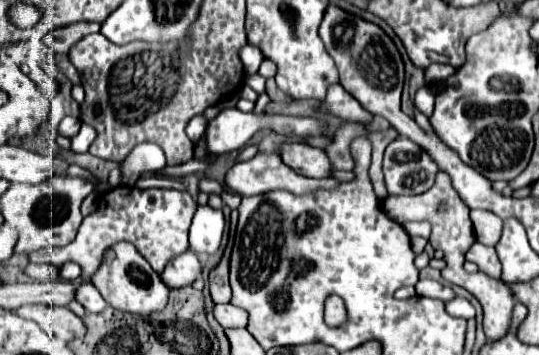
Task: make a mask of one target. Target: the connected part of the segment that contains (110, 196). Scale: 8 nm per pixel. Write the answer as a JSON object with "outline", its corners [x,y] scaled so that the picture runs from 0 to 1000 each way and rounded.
{"outline":[[[228,518],[184,552],[184,586],[161,614],[154,614],[143,670],[132,687],[117,699],[80,699],[50,721],[54,721],[54,738],[98,744],[98,749],[113,749],[135,732],[150,744],[154,777],[165,783],[169,766],[176,766],[191,710],[206,687],[236,676],[262,710],[262,721],[280,744],[280,755],[291,772],[299,772],[310,732],[317,732],[317,721],[328,721],[351,699],[347,654],[351,654],[362,586],[365,586],[365,569],[351,552],[351,541],[317,535],[317,530],[262,535],[262,530]]]}

